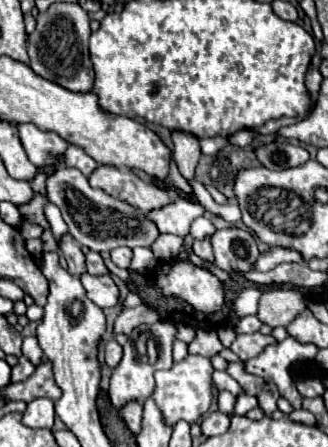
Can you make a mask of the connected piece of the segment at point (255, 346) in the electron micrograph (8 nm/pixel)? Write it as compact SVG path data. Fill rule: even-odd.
M254 332L254 334L238 334L236 340L232 342L230 350L240 360L250 360L250 358L258 356L270 344L278 344L278 340L274 336L264 336L260 332Z

